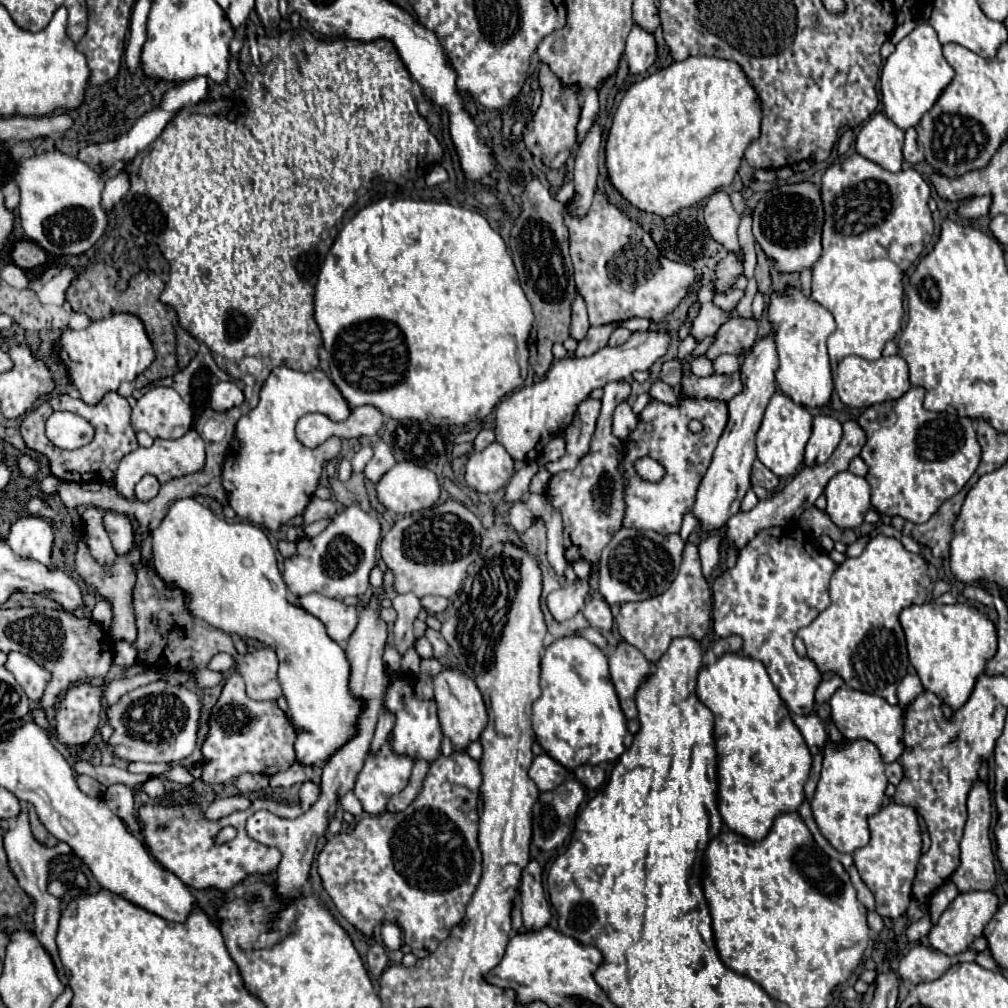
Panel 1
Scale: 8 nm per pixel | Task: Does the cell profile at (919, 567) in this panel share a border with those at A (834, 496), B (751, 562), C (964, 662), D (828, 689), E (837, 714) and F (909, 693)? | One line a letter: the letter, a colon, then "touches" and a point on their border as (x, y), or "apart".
A: apart
B: touches (826, 607)
C: touches (903, 630)
D: touches (841, 677)
E: touches (872, 694)
F: touches (898, 687)

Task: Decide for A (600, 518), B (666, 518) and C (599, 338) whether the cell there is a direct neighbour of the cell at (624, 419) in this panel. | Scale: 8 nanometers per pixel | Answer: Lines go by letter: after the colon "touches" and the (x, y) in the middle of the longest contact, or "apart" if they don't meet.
A: touches (611, 423)
B: touches (633, 430)
C: apart

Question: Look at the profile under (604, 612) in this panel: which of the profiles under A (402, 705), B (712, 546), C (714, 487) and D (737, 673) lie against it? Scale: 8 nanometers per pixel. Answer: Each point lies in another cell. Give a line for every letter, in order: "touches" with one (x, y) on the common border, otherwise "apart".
A: apart
B: apart
C: apart
D: apart

